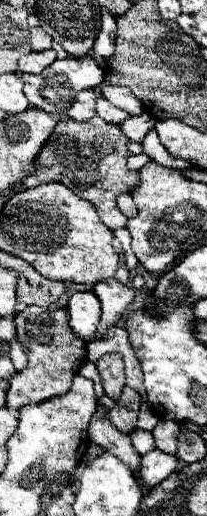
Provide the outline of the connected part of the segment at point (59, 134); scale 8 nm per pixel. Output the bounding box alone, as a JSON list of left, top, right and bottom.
[21,116,137,230]

